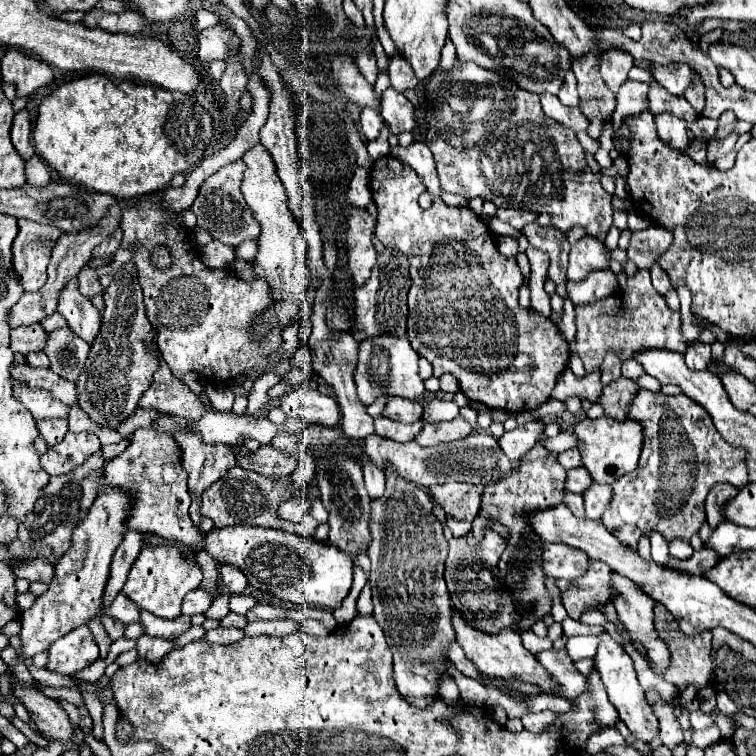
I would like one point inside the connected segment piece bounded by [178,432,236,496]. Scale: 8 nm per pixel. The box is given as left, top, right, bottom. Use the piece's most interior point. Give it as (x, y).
(204, 463)

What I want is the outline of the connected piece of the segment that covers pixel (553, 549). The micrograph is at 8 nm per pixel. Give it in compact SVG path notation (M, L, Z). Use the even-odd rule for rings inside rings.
M546 544L542 560L544 560L544 572L558 580L560 578L578 580L588 572L590 566L586 552L580 552L578 548L566 544Z

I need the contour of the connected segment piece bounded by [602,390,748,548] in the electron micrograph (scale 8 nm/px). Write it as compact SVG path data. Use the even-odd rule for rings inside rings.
M642 390L636 394L628 418L644 422L646 440L638 468L612 484L612 504L604 512L602 522L608 532L616 534L630 548L636 548L640 534L650 530L662 532L668 542L672 538L690 538L704 522L704 500L714 484L728 482L742 488L748 482L744 468L746 450L726 444L708 412L700 404L692 404L688 396L664 396Z

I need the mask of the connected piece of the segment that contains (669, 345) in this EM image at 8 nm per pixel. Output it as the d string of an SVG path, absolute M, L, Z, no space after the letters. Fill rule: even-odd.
M638 270L636 276L628 278L626 290L600 302L576 306L576 336L570 342L570 354L582 360L586 372L596 372L608 348L612 348L622 362L634 358L642 350L686 352L688 344L682 336L680 312L670 310L664 296L654 290L648 270Z

